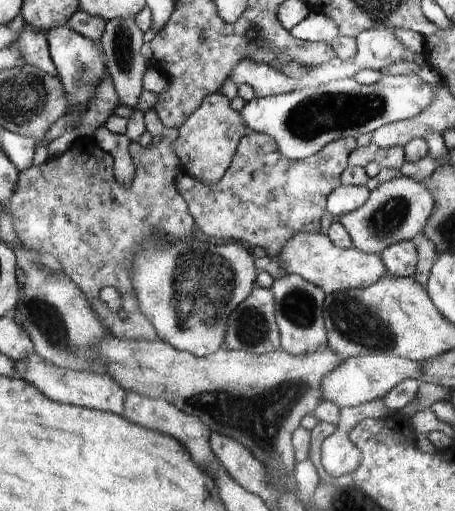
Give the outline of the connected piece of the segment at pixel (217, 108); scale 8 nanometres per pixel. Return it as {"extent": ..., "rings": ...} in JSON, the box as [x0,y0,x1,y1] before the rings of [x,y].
{"extent":[172,92,249,185],"rings":[[[222,92],[205,96],[202,104],[178,129],[178,138],[172,148],[178,155],[182,172],[207,185],[216,184],[229,169],[238,141],[249,134],[238,111],[230,107],[230,101]]]}

